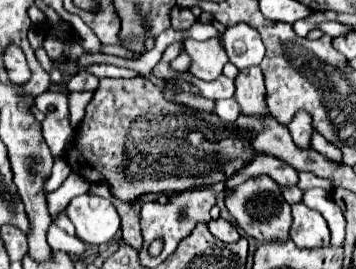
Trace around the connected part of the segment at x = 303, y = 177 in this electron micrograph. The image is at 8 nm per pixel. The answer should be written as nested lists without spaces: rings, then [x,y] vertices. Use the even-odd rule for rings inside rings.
[[[299,172],[298,173],[298,184],[300,189],[310,189],[310,187],[322,187],[326,191],[332,191],[332,183],[326,181],[326,179],[318,179],[314,174],[310,172]]]

